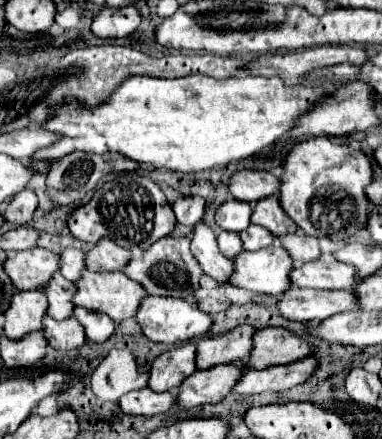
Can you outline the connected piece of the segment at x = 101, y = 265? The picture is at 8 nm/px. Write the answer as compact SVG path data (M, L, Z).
M102 239L86 253L88 271L122 271L128 265L130 251L118 247L110 239Z

